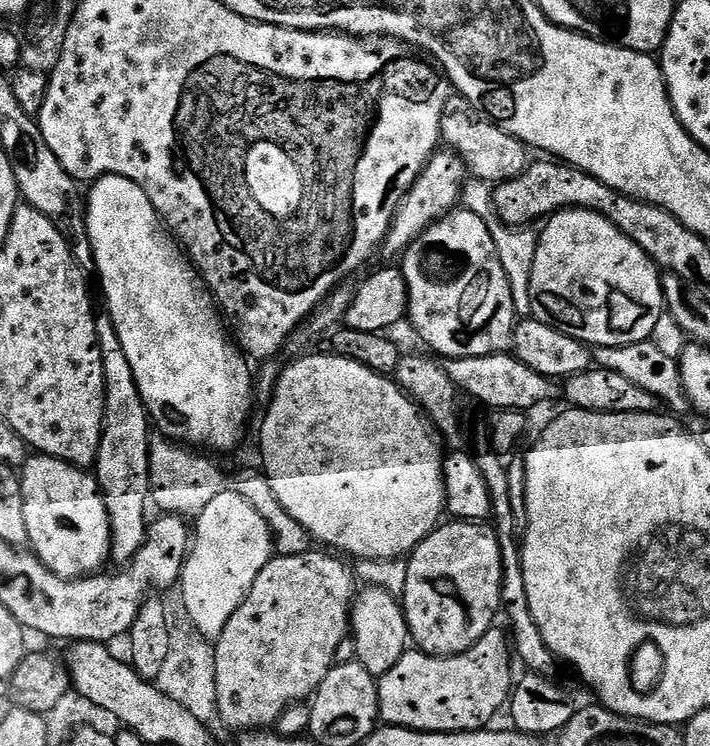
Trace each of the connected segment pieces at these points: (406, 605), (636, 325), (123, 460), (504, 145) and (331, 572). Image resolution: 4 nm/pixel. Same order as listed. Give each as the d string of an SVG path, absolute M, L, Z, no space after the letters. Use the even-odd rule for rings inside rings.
M452 520L441 523L430 535L419 544L407 557L406 590L402 597L404 617L408 623L408 634L411 643L421 652L428 652L431 656L456 656L467 648L476 645L485 634L497 623L496 611L501 611L500 595L502 594L503 566L502 554L499 552L498 538L493 529L484 522L469 522L467 520Z
M562 208L547 217L545 224L538 232L528 287L531 315L596 350L651 341L660 312L662 316L666 308L661 273L652 259L605 216L585 208Z
M106 310L96 312L96 333L98 346L102 350L106 402L94 475L106 502L106 514L110 518L111 559L117 560L117 565L123 566L132 561L134 554L144 544L144 535L148 532L150 523L150 509L145 505L146 496L150 492L148 474L150 421L138 386L134 382L134 370L130 370L126 350L122 350L122 342L118 342L118 330L114 330L114 322Z
M459 94L449 95L445 99L444 116L440 119L440 134L443 143L459 156L465 169L475 179L483 180L489 186L513 180L514 177L520 176L530 163L529 149L522 141L503 132L491 120L481 118L472 105Z
M328 550L277 555L260 571L248 596L234 610L226 630L214 641L216 714L219 723L235 730L268 730L291 704L304 702L336 664L338 642L350 635L352 601L358 591L353 569Z

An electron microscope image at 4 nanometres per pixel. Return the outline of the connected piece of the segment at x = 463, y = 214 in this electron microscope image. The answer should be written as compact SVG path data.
M463 206L457 207L432 221L424 232L415 236L412 243L404 249L402 259L404 282L408 287L407 319L412 319L413 330L433 348L431 351L437 357L474 358L511 349L512 332L518 323L518 313L506 270L502 270L502 262L496 257L492 229L485 217L469 212Z

